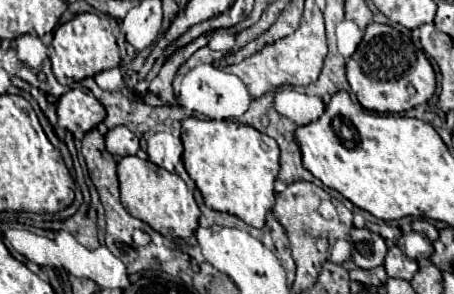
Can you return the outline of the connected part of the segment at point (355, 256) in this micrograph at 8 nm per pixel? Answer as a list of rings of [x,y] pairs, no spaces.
[[[352,229],[350,231],[352,239],[352,261],[362,267],[362,269],[374,269],[384,263],[386,255],[386,243],[384,239],[370,231],[370,229]]]

